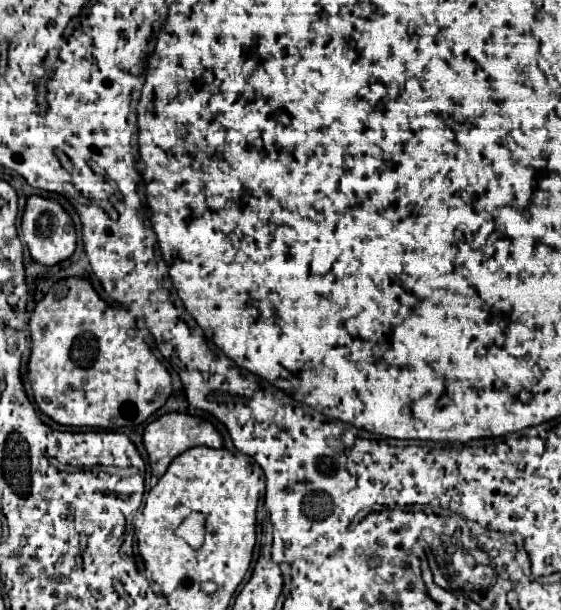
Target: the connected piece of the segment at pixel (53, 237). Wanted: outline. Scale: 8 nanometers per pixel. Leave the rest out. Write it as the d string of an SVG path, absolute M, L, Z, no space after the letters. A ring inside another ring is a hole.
M32 194L26 202L20 228L22 228L24 242L26 242L32 258L40 264L46 264L46 266L58 264L58 262L70 258L76 248L76 228L74 228L72 216L62 208L62 204L56 198Z

